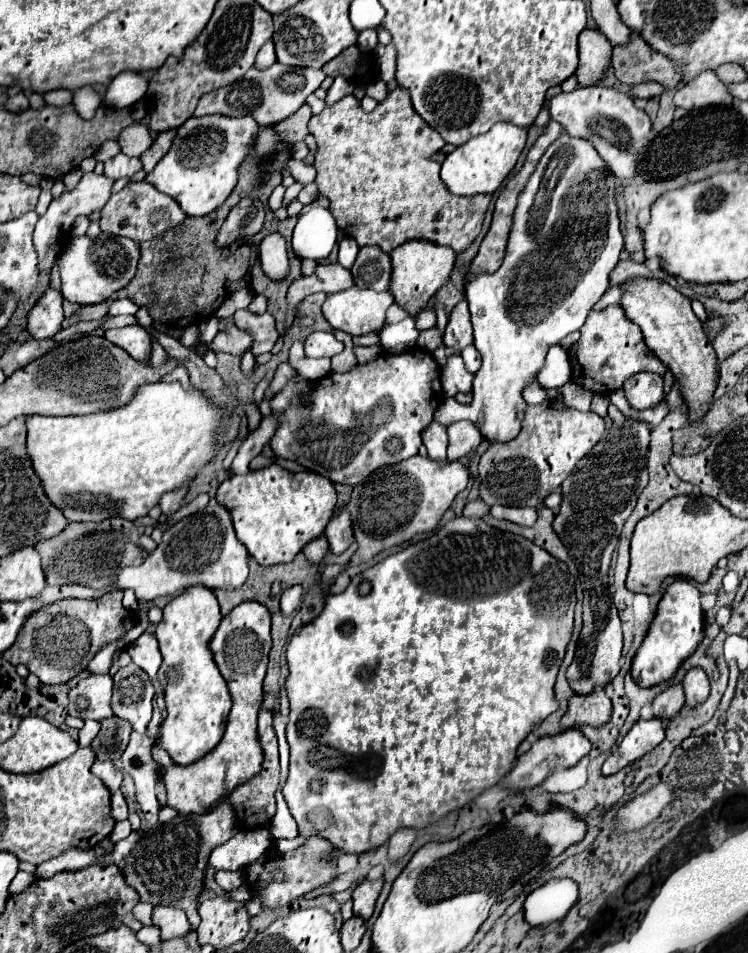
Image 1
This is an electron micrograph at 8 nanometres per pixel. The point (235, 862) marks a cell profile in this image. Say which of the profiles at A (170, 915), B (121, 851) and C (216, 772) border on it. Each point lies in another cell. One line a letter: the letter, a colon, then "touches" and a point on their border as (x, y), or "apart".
A: apart
B: touches (220, 845)
C: apart

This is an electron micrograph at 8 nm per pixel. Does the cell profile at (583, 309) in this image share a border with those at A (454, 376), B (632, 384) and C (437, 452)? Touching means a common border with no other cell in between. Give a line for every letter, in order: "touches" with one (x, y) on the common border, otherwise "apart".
A: touches (471, 383)
B: apart
C: touches (440, 423)

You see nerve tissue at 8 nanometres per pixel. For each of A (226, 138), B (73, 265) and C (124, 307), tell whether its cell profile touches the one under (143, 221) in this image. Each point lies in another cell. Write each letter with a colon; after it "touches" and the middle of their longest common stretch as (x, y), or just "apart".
A: touches (166, 195)
B: touches (121, 236)
C: apart

